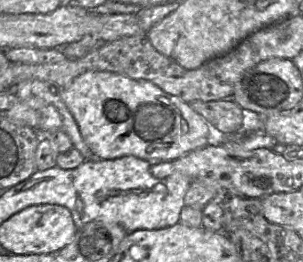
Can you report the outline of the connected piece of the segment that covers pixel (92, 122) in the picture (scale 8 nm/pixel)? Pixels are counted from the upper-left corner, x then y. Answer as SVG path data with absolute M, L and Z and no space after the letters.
M88 71L76 77L61 89L61 97L74 117L86 144L98 159L116 159L135 156L152 164L170 161L208 145L219 145L216 128L198 113L189 103L166 93L147 80L135 80L107 71Z

